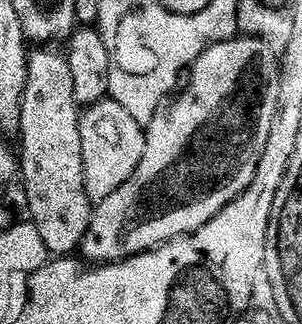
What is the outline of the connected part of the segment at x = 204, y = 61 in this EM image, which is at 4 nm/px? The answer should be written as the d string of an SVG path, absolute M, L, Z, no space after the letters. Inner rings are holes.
M238 37L228 39L222 43L216 43L206 49L193 62L193 66L188 72L187 82L184 84L184 87L186 86L185 92L183 92L183 87L180 94L168 105L162 106L157 116L145 127L145 148L143 149L143 161L139 161L139 169L135 169L135 173L131 173L129 180L119 189L115 189L115 193L111 193L111 197L107 197L102 203L94 206L91 225L87 229L87 233L83 237L79 248L80 254L93 265L117 263L120 259L130 259L133 255L142 255L144 251L151 251L155 247L162 247L164 243L170 243L171 240L177 239L181 235L193 234L203 225L207 225L207 221L211 221L217 216L227 204L239 198L249 188L255 173L259 169L259 161L263 157L263 149L267 145L267 133L271 133L271 121L275 121L275 113L279 105L280 72L278 52L274 51L269 44L261 39Z

